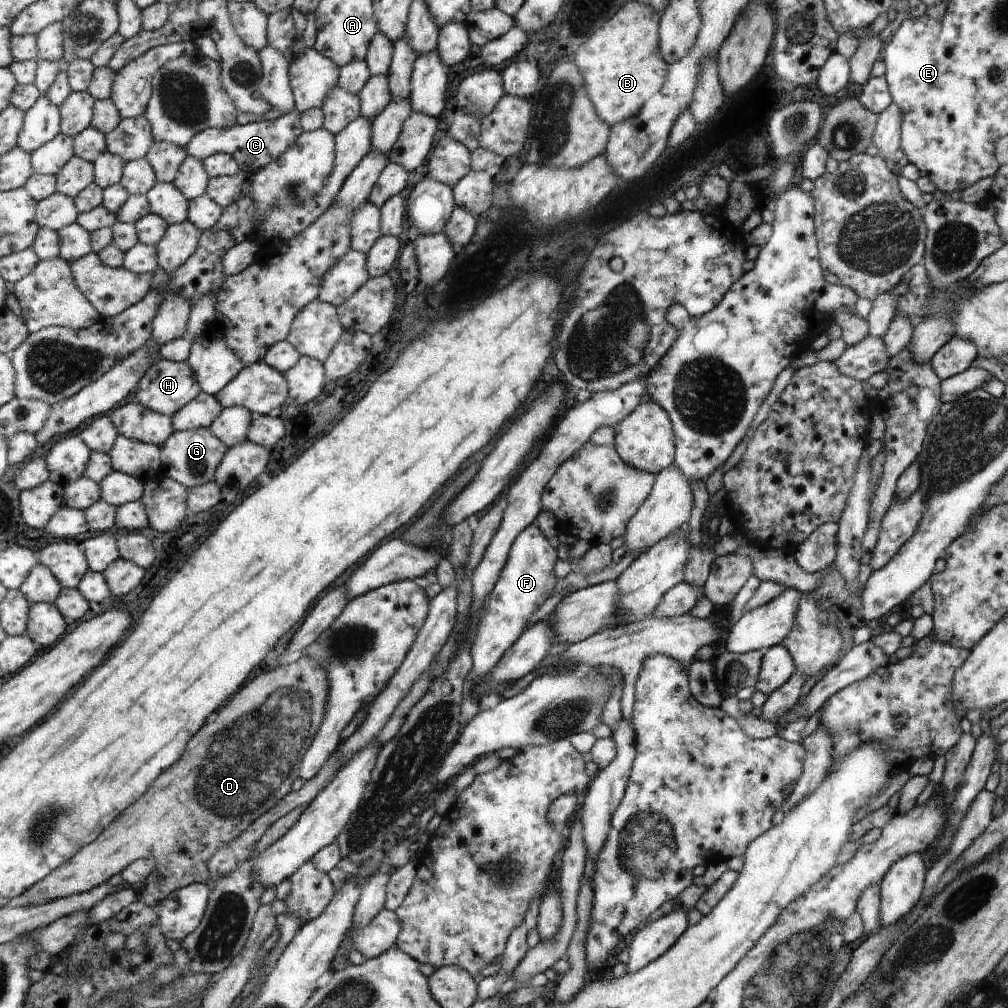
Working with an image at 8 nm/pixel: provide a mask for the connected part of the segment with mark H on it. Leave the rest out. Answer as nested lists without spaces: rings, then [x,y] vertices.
[[[160,358],[142,377],[137,386],[136,395],[139,402],[144,406],[174,418],[185,406],[188,406],[192,401],[196,401],[203,391],[200,379],[189,360],[173,361]]]

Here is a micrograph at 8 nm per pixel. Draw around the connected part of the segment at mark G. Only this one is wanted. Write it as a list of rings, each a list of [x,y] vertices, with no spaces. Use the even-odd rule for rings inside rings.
[[[202,427],[190,431],[174,431],[173,436],[162,447],[162,452],[163,462],[170,468],[170,476],[188,488],[198,488],[216,480],[217,472],[229,453],[229,446],[211,428]]]

